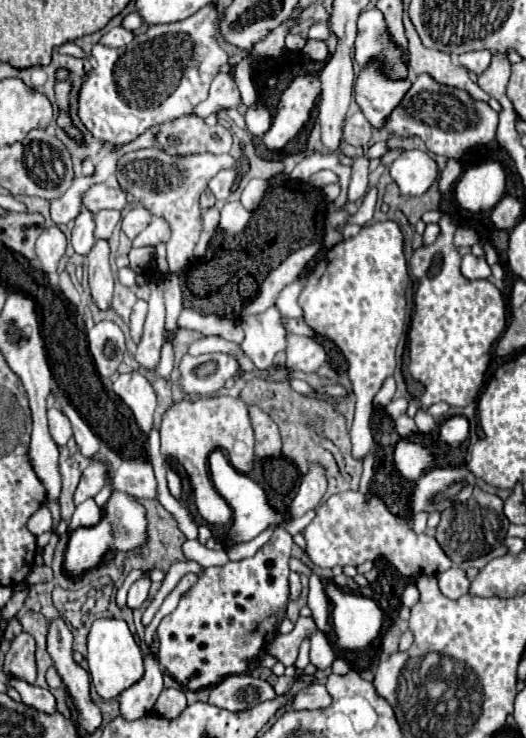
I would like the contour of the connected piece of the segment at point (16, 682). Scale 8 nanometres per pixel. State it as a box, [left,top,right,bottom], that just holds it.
[7,677,55,713]

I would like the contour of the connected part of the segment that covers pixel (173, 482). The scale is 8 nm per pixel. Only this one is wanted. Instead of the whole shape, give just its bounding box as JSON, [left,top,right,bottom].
[167,469,183,501]

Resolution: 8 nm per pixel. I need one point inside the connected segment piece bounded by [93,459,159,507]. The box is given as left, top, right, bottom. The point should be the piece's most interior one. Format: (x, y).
(136, 477)

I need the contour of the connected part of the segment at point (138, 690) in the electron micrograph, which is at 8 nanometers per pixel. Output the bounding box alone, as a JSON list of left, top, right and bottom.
[119,653,163,721]

